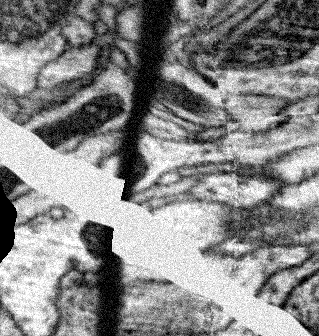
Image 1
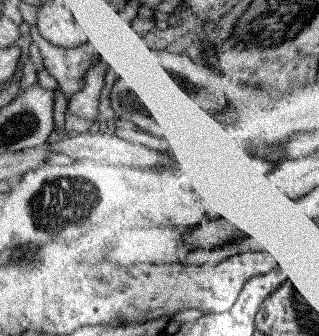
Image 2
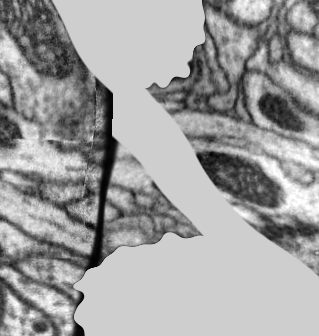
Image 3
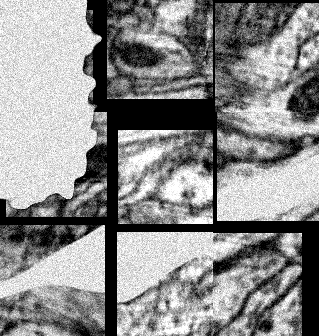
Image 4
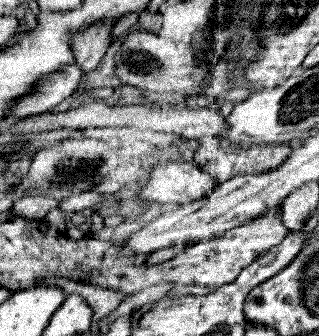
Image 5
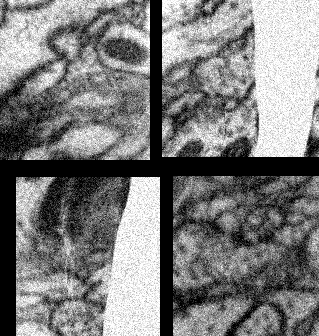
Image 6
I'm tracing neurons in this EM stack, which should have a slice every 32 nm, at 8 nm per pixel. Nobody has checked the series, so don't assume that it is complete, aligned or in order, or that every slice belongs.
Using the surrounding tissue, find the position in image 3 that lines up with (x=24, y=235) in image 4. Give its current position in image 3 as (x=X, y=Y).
(x=299, y=230)

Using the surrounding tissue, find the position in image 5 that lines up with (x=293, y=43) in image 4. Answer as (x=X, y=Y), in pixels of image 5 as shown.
(x=304, y=45)

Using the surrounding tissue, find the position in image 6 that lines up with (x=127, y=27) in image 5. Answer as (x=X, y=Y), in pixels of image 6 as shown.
(x=109, y=19)

